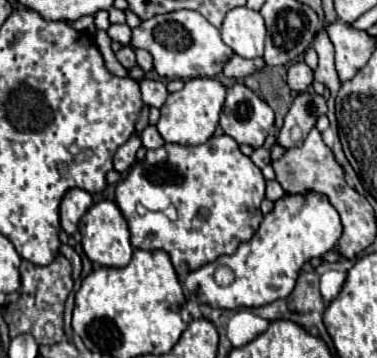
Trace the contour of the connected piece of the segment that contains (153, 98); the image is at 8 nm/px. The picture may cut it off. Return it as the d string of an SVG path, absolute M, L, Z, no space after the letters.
M142 78L142 80L140 80L140 88L142 88L142 100L144 100L144 104L148 104L148 106L160 108L160 106L166 102L166 98L168 98L166 84L160 82L160 80Z

